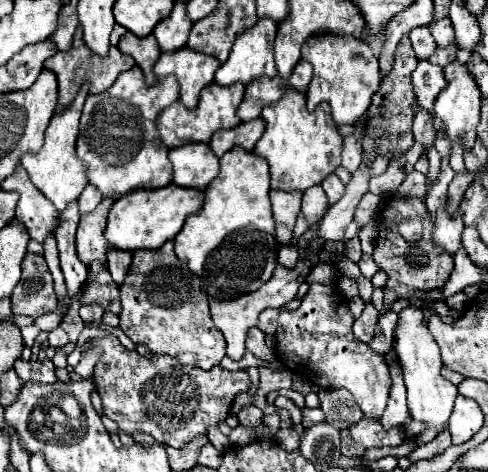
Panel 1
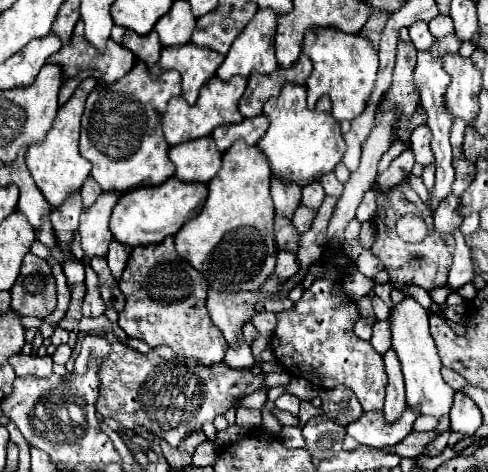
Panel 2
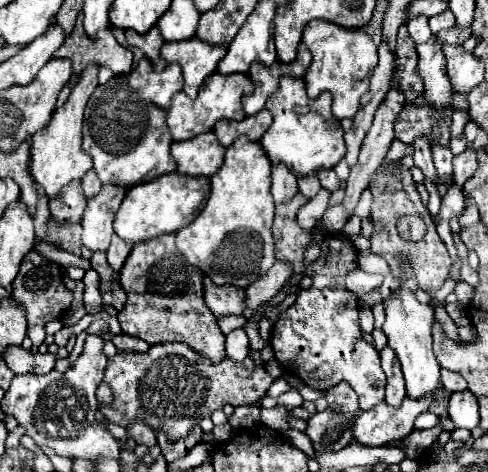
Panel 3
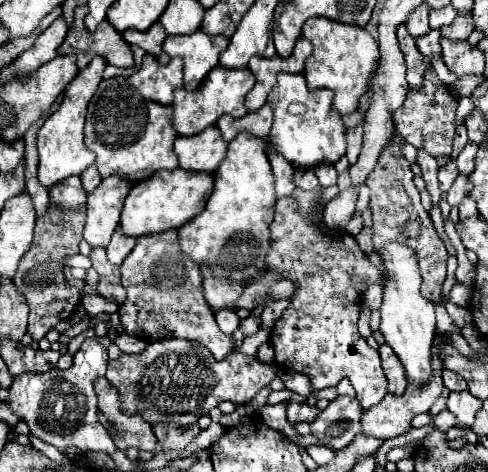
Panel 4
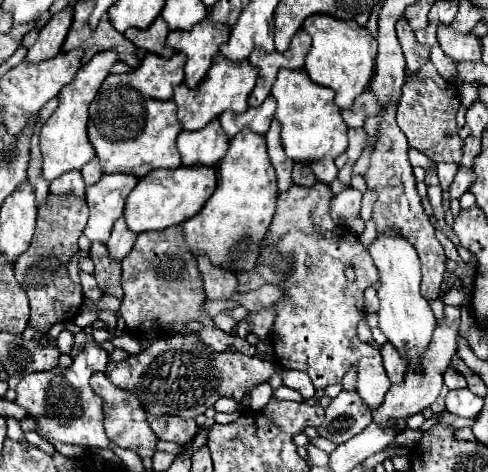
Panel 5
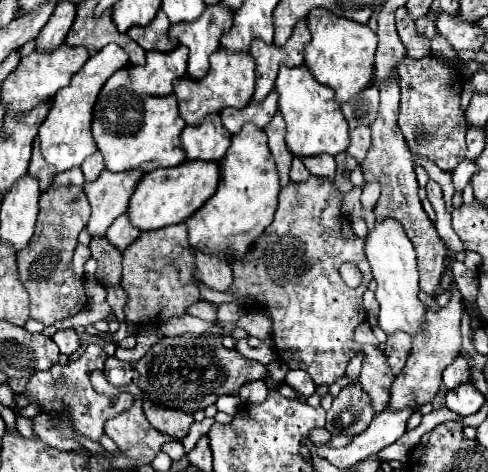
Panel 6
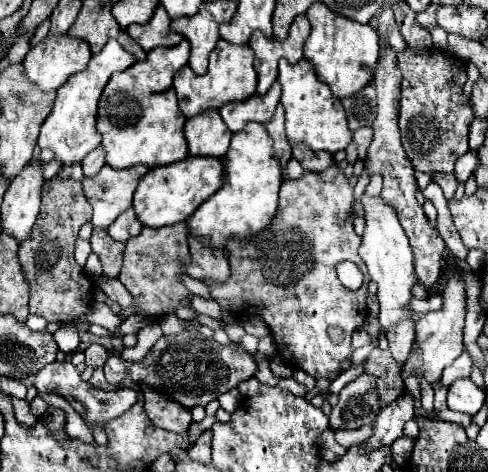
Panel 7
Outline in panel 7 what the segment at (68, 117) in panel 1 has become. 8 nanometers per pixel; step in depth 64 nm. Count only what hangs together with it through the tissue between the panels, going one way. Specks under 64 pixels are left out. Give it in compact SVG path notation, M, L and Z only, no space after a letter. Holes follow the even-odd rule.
M108 40L106 46L100 50L100 54L94 54L86 66L86 70L72 74L64 86L58 88L58 96L54 102L52 112L42 124L38 146L54 150L56 158L62 164L74 164L80 162L88 152L92 152L100 142L100 132L96 128L96 116L98 116L98 100L108 84L110 76L114 72L122 72L130 68L136 62L136 58L126 52L116 40Z

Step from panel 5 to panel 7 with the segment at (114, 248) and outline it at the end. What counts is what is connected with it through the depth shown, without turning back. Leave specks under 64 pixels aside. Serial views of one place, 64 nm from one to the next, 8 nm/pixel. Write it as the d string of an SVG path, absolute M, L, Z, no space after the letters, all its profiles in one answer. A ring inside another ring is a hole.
M128 208L126 212L122 212L122 216L118 216L116 222L108 226L108 234L120 242L126 242L128 238L140 234L140 230L142 230L142 222L136 218L134 208Z

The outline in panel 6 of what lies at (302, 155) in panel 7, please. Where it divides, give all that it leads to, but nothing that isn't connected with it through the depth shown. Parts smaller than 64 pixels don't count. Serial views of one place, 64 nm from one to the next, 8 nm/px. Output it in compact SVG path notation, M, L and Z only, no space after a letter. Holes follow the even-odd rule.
M318 154L318 156L304 156L304 166L310 170L310 174L320 178L334 178L336 174L336 162L330 154Z

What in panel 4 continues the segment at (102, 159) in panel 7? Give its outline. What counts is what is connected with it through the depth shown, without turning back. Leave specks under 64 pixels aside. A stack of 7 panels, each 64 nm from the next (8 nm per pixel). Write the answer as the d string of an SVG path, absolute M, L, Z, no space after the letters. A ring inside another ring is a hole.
M92 164L84 174L82 174L82 184L84 184L84 190L86 192L92 192L92 188L96 188L100 184L100 174L98 174L98 168L96 164Z

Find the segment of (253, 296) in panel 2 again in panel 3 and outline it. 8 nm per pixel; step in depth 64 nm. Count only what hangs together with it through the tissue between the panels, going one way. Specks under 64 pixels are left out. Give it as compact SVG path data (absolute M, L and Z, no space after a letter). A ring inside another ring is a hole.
M208 276L204 278L204 300L216 318L228 314L242 314L244 290L232 286L216 286Z

